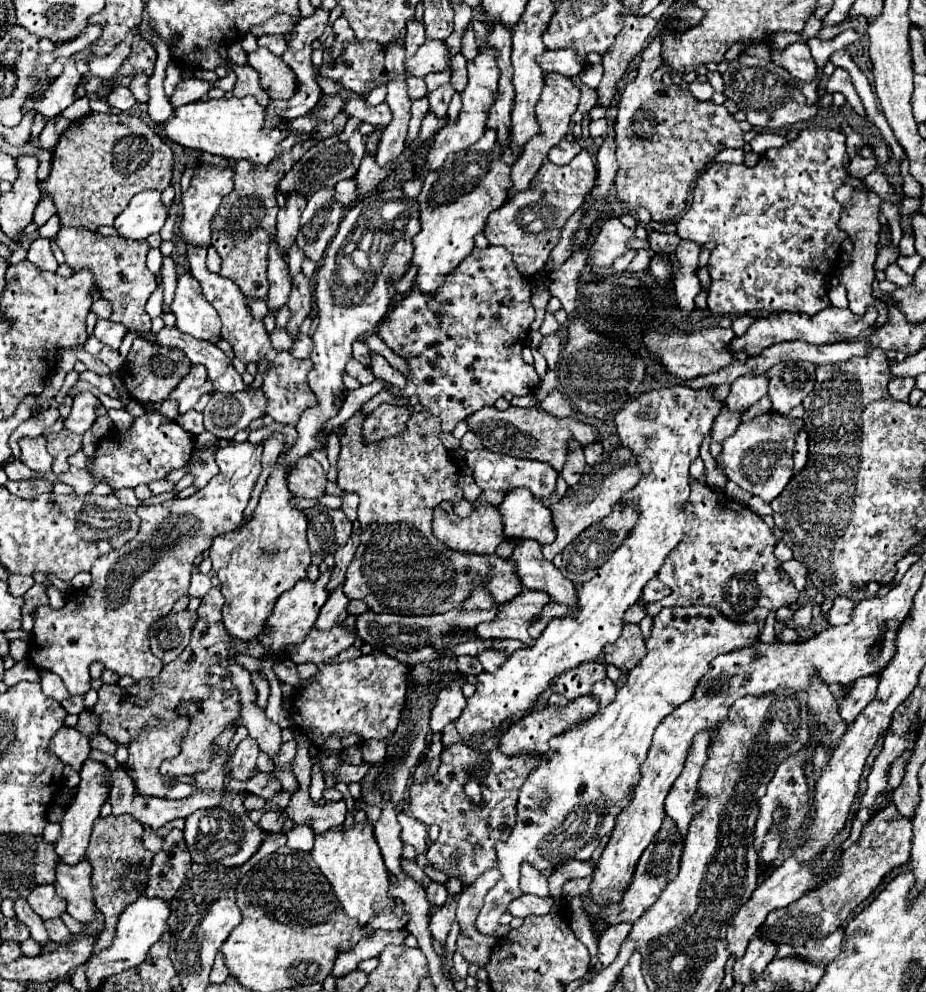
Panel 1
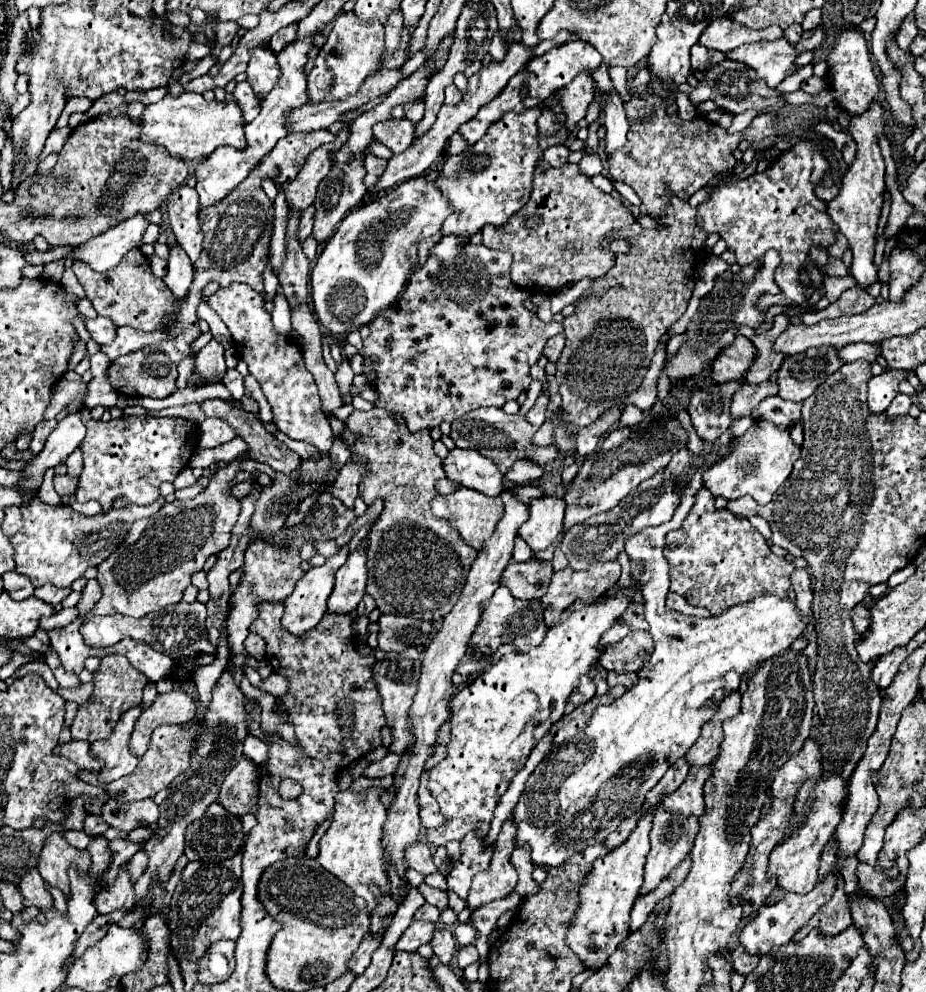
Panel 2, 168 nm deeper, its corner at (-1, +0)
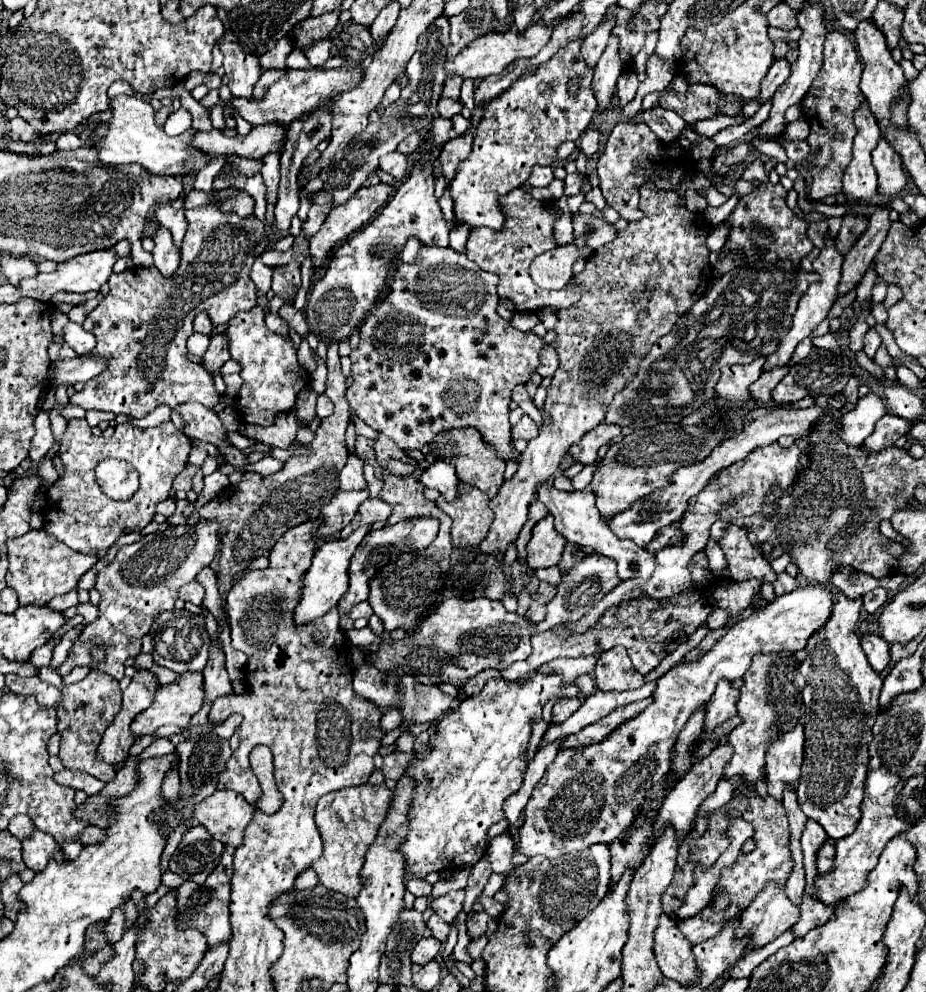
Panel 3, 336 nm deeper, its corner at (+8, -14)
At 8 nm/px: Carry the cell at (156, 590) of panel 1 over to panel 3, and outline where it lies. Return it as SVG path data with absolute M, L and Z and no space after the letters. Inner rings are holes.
M198 522L194 526L180 524L162 532L148 534L144 540L120 548L116 558L98 574L96 590L102 596L98 604L100 618L82 630L68 654L68 660L60 666L60 674L66 676L76 666L92 666L112 674L114 680L122 680L124 660L140 654L142 636L152 628L154 620L162 612L174 610L180 586L194 580L204 566L210 566L218 554L218 548L220 538L216 522ZM98 640L112 640L112 654L106 656L106 662L94 662L90 654Z

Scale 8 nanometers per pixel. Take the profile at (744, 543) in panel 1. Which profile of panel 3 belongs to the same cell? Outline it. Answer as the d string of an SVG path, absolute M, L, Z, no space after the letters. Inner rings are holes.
M730 526L722 536L720 546L726 554L730 578L736 582L758 578L762 582L774 582L776 574L768 560L764 560L750 544L746 532L740 526Z

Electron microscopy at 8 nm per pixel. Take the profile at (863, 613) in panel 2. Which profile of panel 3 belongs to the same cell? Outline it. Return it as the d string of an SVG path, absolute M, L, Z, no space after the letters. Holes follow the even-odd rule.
M866 636L862 640L862 648L872 664L872 668L876 668L878 672L884 672L890 664L890 644L886 644L886 640L882 640L880 636Z

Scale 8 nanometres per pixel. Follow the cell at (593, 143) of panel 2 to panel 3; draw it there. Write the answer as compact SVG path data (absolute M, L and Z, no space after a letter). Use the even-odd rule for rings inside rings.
M576 172L566 176L566 180L564 180L564 196L570 198L570 196L578 194L580 192L580 184L582 184L582 176L578 176Z

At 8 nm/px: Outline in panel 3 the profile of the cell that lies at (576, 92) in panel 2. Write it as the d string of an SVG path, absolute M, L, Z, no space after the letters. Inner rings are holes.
M604 16L602 22L596 26L596 30L590 36L586 36L584 46L582 46L582 56L590 66L596 64L598 58L602 56L612 28L614 28L614 16Z

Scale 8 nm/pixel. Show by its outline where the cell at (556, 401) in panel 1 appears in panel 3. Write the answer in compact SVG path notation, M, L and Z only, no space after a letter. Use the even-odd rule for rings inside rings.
M522 416L520 422L516 426L512 426L512 440L524 438L524 440L532 440L538 436L538 426L534 424L534 420L530 416Z

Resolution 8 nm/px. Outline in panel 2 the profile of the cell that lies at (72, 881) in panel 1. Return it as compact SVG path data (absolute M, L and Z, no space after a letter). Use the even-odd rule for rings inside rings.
M51 834L45 842L45 848L39 858L39 874L45 878L47 884L59 888L65 898L69 898L69 878L67 870L75 864L79 874L85 874L91 866L91 856L87 850L79 850L75 846L69 846L63 838L63 834Z

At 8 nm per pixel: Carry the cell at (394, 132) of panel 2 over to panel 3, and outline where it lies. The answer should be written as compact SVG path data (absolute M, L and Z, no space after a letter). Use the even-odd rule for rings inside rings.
M390 152L386 156L380 158L380 170L392 174L398 182L406 178L406 170L408 170L408 160L406 156L402 156L400 152Z

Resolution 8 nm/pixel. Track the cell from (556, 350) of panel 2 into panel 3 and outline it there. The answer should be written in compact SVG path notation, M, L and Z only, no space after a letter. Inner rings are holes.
M544 346L540 354L540 366L536 368L536 372L544 378L544 376L552 376L556 370L558 370L558 354L552 346Z

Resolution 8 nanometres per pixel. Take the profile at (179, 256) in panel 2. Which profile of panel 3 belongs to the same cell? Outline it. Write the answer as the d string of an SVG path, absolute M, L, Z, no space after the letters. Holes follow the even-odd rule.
M158 228L156 234L152 236L154 240L154 266L162 272L162 276L172 276L178 268L178 262L180 262L180 250L174 248L174 242L172 242L172 236L170 236L170 230L166 228Z

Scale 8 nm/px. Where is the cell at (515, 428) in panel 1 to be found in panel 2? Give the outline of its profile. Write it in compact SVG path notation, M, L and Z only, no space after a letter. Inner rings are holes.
M477 408L463 418L457 418L451 424L451 438L459 448L471 448L493 462L499 462L501 472L505 474L517 460L529 458L531 462L539 462L539 466L547 466L557 458L557 446L531 446L531 438L537 428L533 428L525 416L519 414L505 414L501 408Z

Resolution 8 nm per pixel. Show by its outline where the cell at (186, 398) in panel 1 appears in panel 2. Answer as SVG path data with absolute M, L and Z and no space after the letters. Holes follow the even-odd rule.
M211 340L205 348L201 348L195 356L195 374L205 380L205 384L211 384L213 378L223 376L227 370L223 360L223 346L217 340Z

